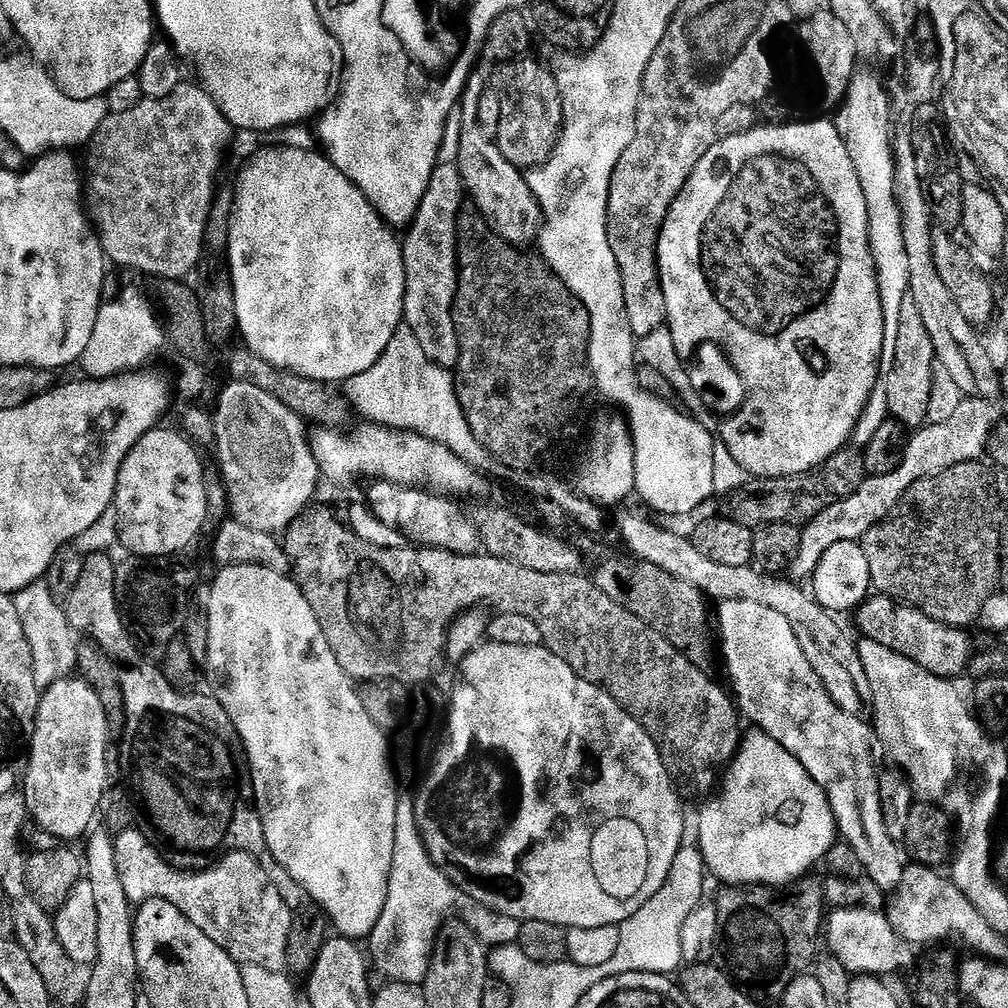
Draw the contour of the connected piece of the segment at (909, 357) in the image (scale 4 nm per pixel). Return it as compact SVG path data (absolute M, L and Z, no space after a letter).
M909 295L906 302L902 302L898 343L894 345L894 366L890 366L890 374L882 380L882 387L886 390L889 417L904 425L905 429L919 430L927 421L930 410L930 382L936 363L938 361L934 342L930 342L926 322L922 322L922 313L918 311L914 298Z

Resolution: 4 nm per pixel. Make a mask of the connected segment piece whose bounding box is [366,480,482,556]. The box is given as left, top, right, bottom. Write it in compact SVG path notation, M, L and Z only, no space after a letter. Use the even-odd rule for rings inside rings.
M377 480L371 485L366 503L383 524L404 533L409 541L420 546L442 548L463 556L474 556L481 551L480 532L455 508L451 499L423 487L406 488L403 484L388 484Z

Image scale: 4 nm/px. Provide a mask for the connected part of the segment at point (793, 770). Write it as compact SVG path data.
M752 730L749 736L747 733L741 739L736 757L723 773L722 787L708 802L700 812L698 847L704 856L705 869L724 880L720 882L728 886L791 884L807 877L811 873L808 871L819 860L821 863L838 842L834 810L828 801L825 785L816 782L796 756L789 754L781 744L774 742L774 738L759 730Z

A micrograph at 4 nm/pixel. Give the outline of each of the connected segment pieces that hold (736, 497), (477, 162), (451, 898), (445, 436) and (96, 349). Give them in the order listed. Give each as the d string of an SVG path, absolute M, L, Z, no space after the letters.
M848 451L835 452L825 464L819 464L806 474L773 480L749 479L738 490L727 493L727 519L753 530L765 524L809 524L814 518L818 518L818 514L822 514L822 510L854 494L854 490L858 490L860 483L865 480L863 455L859 451Z
M472 71L464 86L464 92L460 95L458 107L462 114L462 134L455 165L462 174L465 193L488 227L506 242L528 246L531 240L533 243L540 235L540 203L532 196L525 173L502 156L495 139L488 136L486 130L482 130L482 122L478 122L478 102L490 84L489 73L480 71Z
M407 818L397 820L386 906L382 910L382 918L378 918L378 926L374 926L372 935L366 940L375 971L377 968L382 975L388 976L384 978L398 984L423 985L428 966L432 963L436 937L446 921L459 917L456 916L459 912L464 912L463 923L468 924L472 933L479 936L489 949L516 944L520 939L521 921L470 899L461 888L450 882L450 878L446 878L444 871L430 858L415 823Z
M401 326L394 338L390 338L390 346L386 346L382 358L378 358L370 370L362 370L362 374L354 374L354 378L343 381L342 394L355 411L357 408L364 415L365 421L413 432L428 440L438 440L478 472L505 475L505 468L489 454L482 442L478 442L478 438L474 438L466 422L466 414L458 402L453 373L430 362L422 346L418 346L414 330L406 326Z
M128 288L109 302L101 303L98 322L94 322L94 334L82 358L78 361L85 377L93 380L108 380L112 376L123 376L126 372L143 369L163 348L166 348L166 333L154 307L136 288Z

